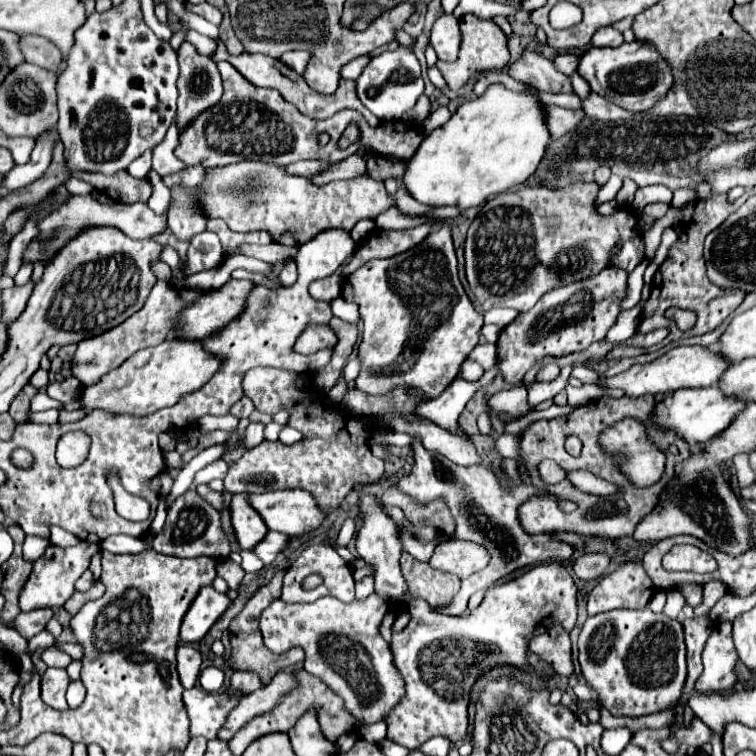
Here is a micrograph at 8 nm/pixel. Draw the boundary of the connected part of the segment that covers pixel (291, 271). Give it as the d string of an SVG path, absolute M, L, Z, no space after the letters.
M290 261L290 263L286 263L286 267L280 271L280 283L282 283L282 285L294 285L296 279L298 279L296 263Z

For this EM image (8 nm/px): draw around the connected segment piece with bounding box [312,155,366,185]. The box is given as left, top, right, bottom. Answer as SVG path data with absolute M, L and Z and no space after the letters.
M352 155L348 159L344 159L342 163L330 167L328 171L324 171L322 175L316 175L312 181L316 185L324 185L326 181L334 181L334 179L350 179L350 177L358 177L358 175L364 175L366 171L366 159L364 157L358 157L358 155Z

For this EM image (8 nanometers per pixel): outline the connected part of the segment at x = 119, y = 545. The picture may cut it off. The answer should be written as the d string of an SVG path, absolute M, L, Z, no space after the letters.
M112 535L104 543L100 543L102 549L108 549L112 553L140 553L144 551L144 541L130 535Z

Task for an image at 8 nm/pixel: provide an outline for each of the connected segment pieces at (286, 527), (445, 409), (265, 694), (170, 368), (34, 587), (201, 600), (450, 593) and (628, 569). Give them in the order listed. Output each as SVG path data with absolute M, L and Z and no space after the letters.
M302 489L250 493L248 501L270 531L280 531L290 537L316 529L324 519L314 497Z
M494 365L492 369L488 369L478 381L466 381L462 377L456 377L450 385L450 389L446 389L446 393L442 393L438 399L426 401L426 403L418 403L414 407L416 415L422 415L430 421L434 421L436 425L448 429L450 433L458 433L462 431L458 427L458 415L462 413L462 409L466 407L466 403L484 387L488 387L494 377L498 375L498 367Z
M292 671L278 673L264 689L248 693L240 701L240 705L230 713L230 719L226 721L226 725L218 737L230 741L236 735L236 731L242 729L246 723L250 723L254 717L270 713L280 703L280 699L286 693L290 693L294 687L298 687L298 679Z
M166 339L156 347L148 347L134 353L120 367L104 375L98 383L84 387L80 393L80 409L102 409L112 415L126 413L146 417L164 407L176 405L182 395L200 389L216 373L216 369L220 369L220 359L206 353L200 341Z
M80 541L74 547L56 547L50 545L48 551L34 563L32 573L26 581L26 585L20 591L20 609L30 611L30 609L40 609L40 607L60 607L66 603L66 599L74 593L74 583L78 577L88 569L90 557L98 551L98 545Z
M202 587L184 615L180 639L186 643L200 641L212 627L212 623L230 607L230 603L232 601L228 599L228 595L218 593L212 587Z
M402 553L402 565L412 565L410 569L406 567L404 579L408 583L408 593L414 599L424 599L432 605L442 605L448 603L460 589L460 579L452 573L438 571L430 567L430 563L416 561L414 557Z
M632 559L622 563L614 573L602 577L590 591L588 615L612 609L644 609L652 595L654 583L642 569L642 563Z

